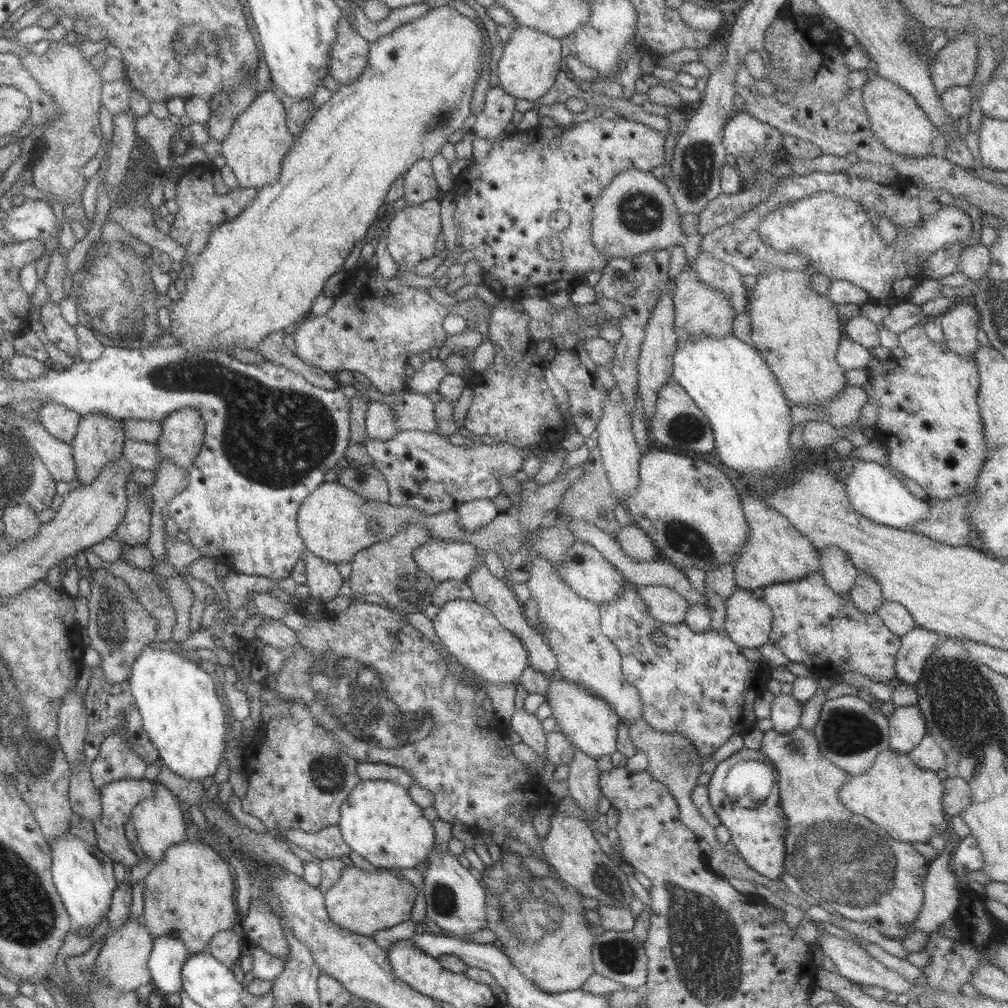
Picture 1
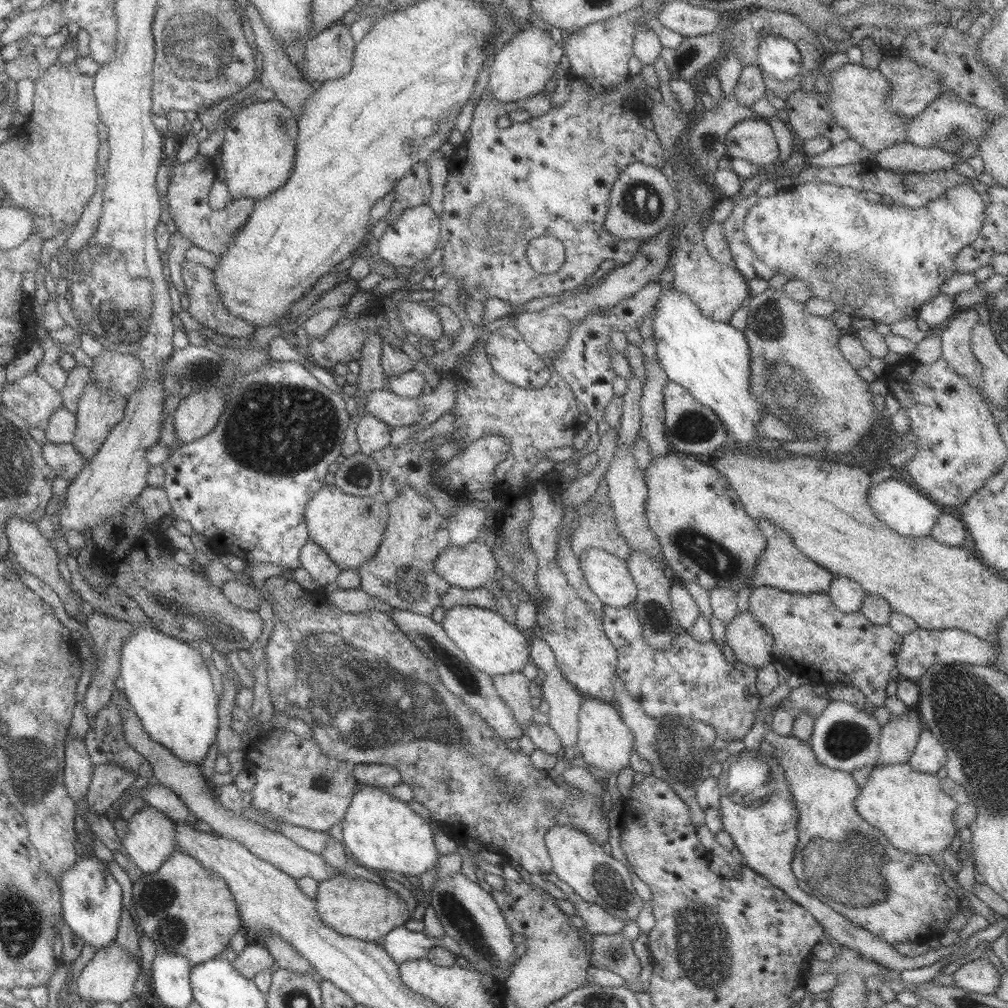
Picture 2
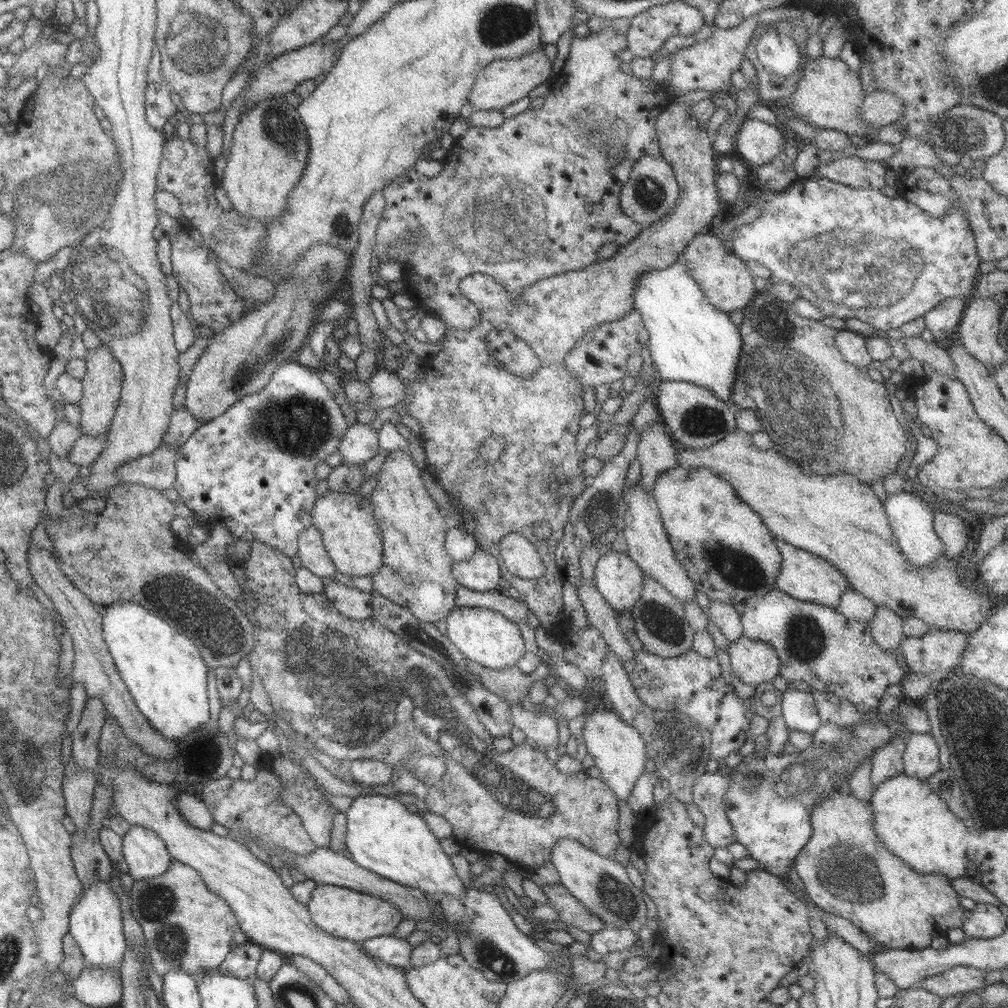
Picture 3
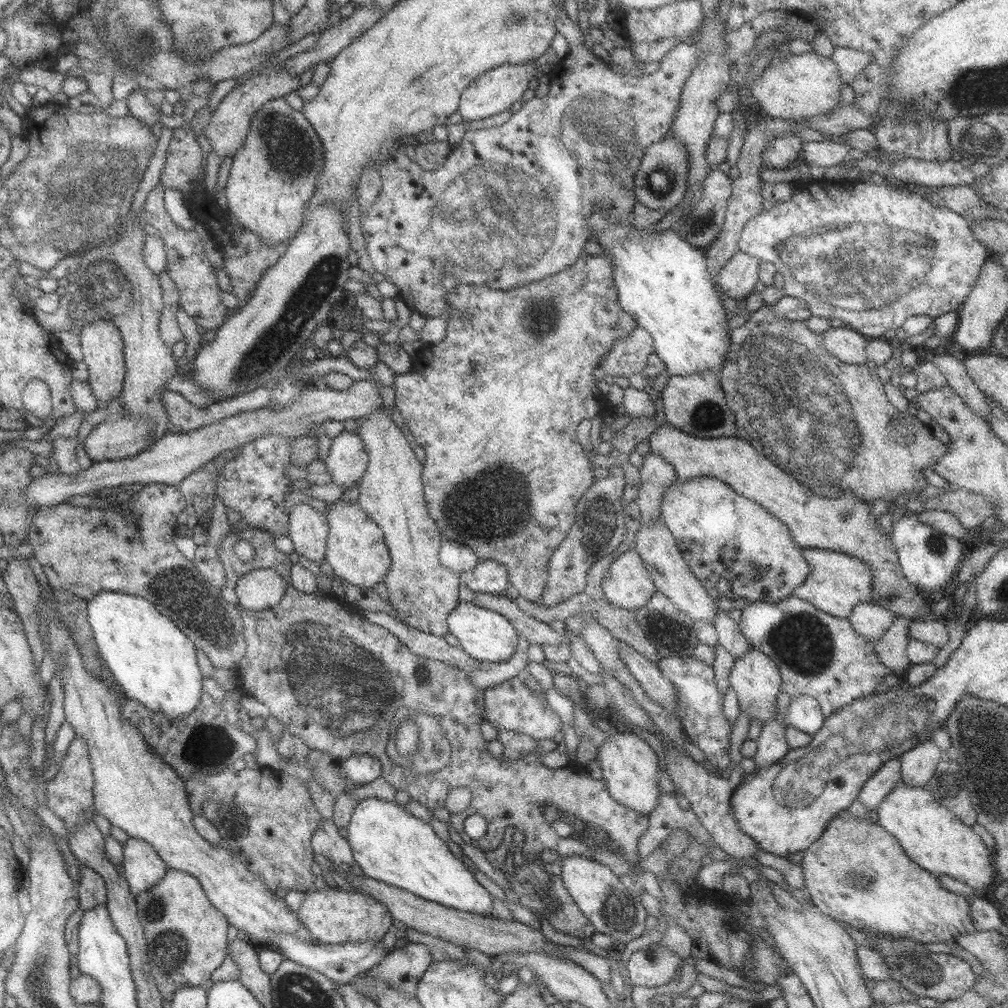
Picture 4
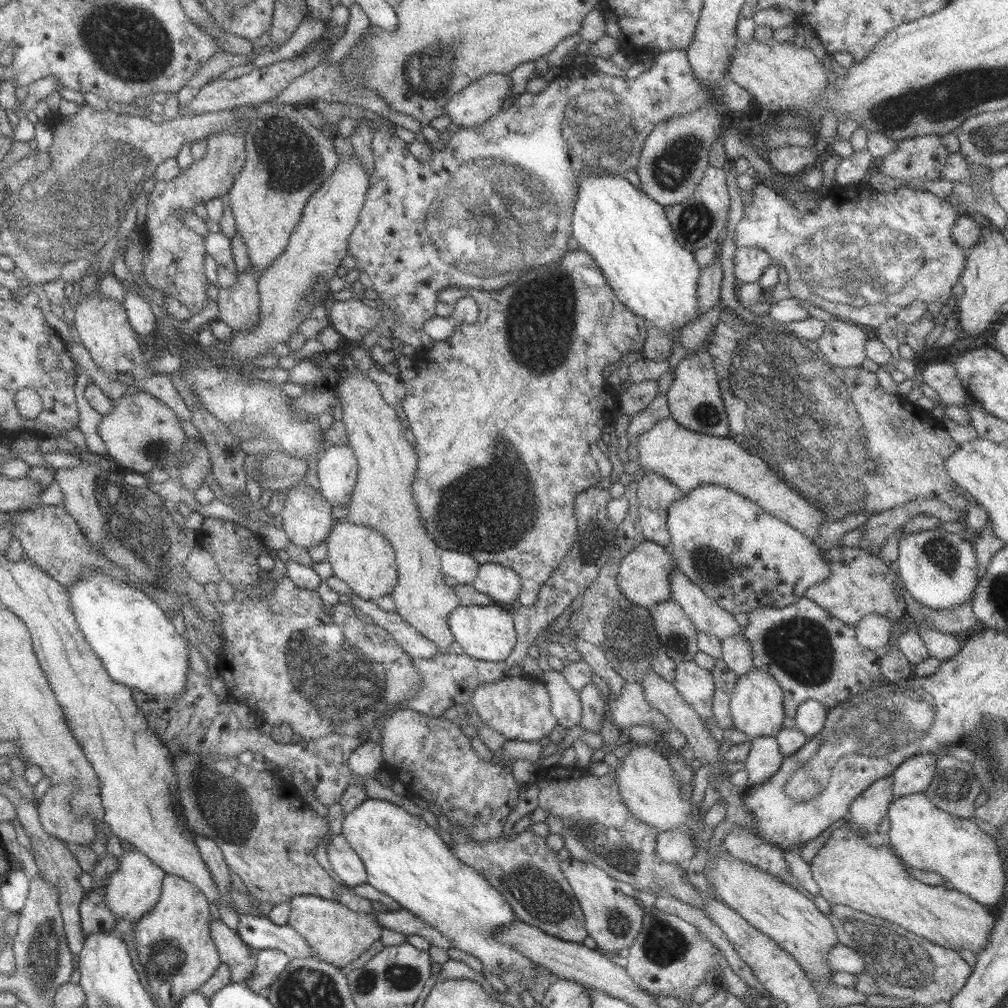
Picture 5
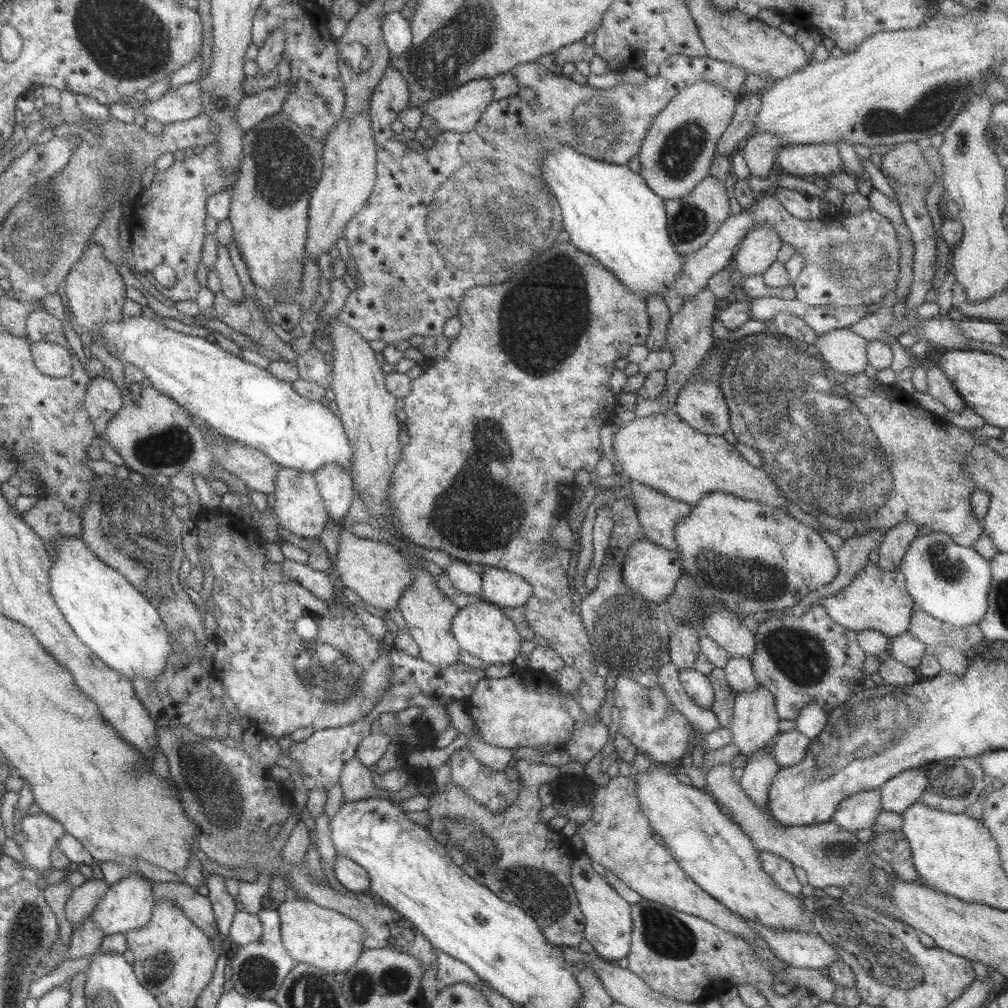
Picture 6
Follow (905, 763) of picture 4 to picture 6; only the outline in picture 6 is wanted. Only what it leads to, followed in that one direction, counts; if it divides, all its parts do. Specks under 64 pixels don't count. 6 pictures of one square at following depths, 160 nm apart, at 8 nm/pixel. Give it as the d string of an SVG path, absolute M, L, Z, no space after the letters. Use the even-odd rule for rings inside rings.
M927 767L909 768L908 770L900 772L880 788L882 808L886 811L897 812L902 814L911 804L916 803L924 793L928 785Z

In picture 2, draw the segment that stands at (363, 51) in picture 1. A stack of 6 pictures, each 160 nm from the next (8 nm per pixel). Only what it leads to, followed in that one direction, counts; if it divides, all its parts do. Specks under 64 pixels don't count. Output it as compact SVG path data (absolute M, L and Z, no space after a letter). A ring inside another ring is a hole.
M342 19L336 21L334 24L322 29L316 36L312 36L306 41L306 52L304 70L306 71L302 76L308 78L310 81L319 80L320 82L326 82L327 80L338 80L347 74L350 74L353 65L353 56L357 43L352 39L350 28L344 25Z

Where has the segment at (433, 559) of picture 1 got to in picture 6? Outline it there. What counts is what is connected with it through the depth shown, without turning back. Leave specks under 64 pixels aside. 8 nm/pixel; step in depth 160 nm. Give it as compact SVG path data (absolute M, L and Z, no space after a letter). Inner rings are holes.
M485 567L481 574L480 599L508 607L521 607L533 595L533 588L524 578L498 567Z

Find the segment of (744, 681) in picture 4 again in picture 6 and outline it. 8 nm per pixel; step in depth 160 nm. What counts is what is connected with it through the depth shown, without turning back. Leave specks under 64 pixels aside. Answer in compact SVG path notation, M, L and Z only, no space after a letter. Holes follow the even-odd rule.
M760 685L754 692L740 692L735 696L732 725L730 725L734 737L733 743L739 748L741 754L750 756L780 734L778 727L780 721L776 710L776 700L772 692L767 691L764 686Z

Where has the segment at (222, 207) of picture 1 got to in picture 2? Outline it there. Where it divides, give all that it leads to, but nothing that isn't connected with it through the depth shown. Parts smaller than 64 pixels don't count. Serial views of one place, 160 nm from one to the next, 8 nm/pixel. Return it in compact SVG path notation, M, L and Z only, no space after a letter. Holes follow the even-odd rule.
M197 154L191 160L178 156L168 164L165 161L163 171L168 184L168 203L170 203L170 217L176 223L178 232L190 240L192 245L203 250L221 255L234 242L234 234L242 230L242 226L252 215L255 201L250 198L242 200L242 212L216 211L209 206L209 193L213 183L217 181L218 167L213 157Z

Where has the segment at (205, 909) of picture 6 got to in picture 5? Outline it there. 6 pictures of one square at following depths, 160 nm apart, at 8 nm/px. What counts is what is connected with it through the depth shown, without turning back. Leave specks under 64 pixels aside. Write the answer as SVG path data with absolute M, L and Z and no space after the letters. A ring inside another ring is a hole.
M222 920L210 923L210 933L215 940L221 962L230 967L231 982L247 980L257 967L256 950L250 948L240 935L228 928Z

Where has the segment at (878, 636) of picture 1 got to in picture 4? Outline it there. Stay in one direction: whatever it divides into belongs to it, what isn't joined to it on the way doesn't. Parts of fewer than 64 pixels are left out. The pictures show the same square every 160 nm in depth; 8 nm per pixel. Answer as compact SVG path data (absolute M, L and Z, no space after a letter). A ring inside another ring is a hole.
M793 594L778 602L748 603L742 610L739 620L742 634L753 648L776 662L782 678L781 691L787 693L791 699L802 695L815 699L820 704L824 717L834 714L854 701L874 696L876 686L884 683L888 675L894 675L892 670L888 670L880 662L878 654L874 651L875 642L864 640L847 618L838 618L818 610L814 605Z

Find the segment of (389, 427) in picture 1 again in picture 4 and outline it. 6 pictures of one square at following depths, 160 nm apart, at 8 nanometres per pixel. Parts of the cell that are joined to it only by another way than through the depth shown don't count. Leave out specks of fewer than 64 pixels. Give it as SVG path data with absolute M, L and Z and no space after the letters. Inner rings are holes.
M344 430L333 438L324 462L333 483L350 489L364 476L369 465L369 455L360 435Z

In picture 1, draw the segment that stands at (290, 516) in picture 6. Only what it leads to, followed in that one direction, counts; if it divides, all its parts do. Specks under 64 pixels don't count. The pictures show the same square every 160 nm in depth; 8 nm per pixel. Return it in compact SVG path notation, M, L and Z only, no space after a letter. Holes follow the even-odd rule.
M311 552L304 556L307 570L307 586L310 594L323 604L330 602L340 594L340 587L344 582L337 564L318 558Z

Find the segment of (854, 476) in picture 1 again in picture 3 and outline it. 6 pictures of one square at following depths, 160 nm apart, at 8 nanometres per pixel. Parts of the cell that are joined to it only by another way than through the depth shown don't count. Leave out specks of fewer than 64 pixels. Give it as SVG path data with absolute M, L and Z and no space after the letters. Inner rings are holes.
M900 490L900 492L887 494L883 502L883 510L887 514L890 528L895 534L897 545L900 551L907 556L911 565L918 567L927 567L936 559L944 555L944 545L937 535L934 528L935 511L932 505L924 501L921 497L911 492Z

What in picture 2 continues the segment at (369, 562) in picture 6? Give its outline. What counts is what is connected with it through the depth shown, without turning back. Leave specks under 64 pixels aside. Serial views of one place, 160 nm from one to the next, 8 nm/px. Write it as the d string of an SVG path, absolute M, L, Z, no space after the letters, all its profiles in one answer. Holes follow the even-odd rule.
M324 485L307 502L305 521L309 540L324 548L341 569L357 569L376 554L389 516L389 506L381 496L352 496L336 485Z

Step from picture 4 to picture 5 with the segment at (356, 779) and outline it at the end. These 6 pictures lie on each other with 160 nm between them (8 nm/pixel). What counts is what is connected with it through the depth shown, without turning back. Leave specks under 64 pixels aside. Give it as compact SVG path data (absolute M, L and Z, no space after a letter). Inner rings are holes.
M366 740L360 744L347 760L348 770L353 772L354 777L375 777L376 772L384 766L383 748L374 741Z

